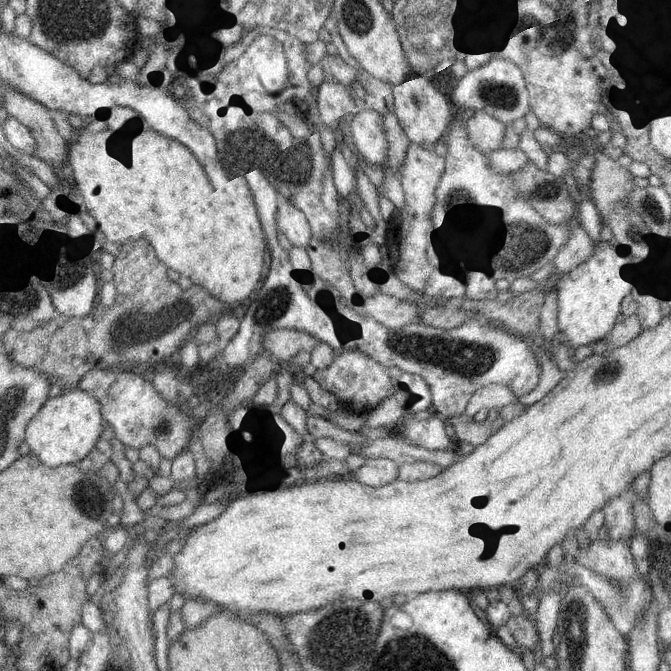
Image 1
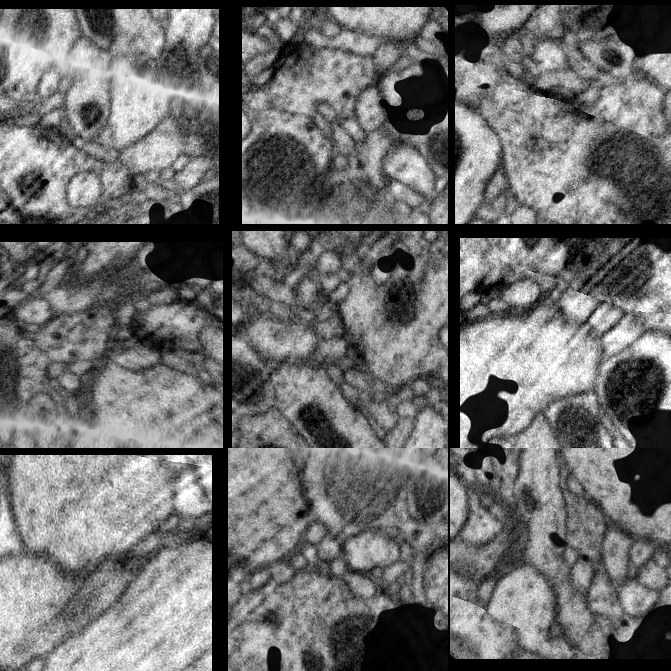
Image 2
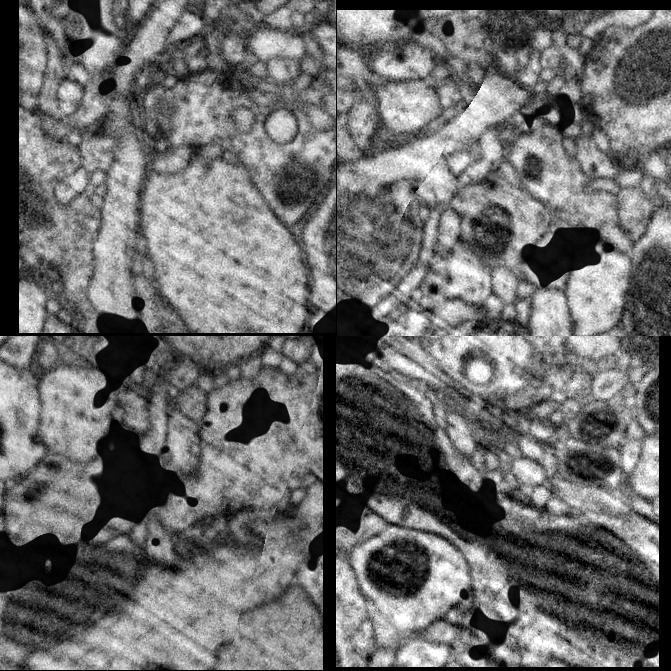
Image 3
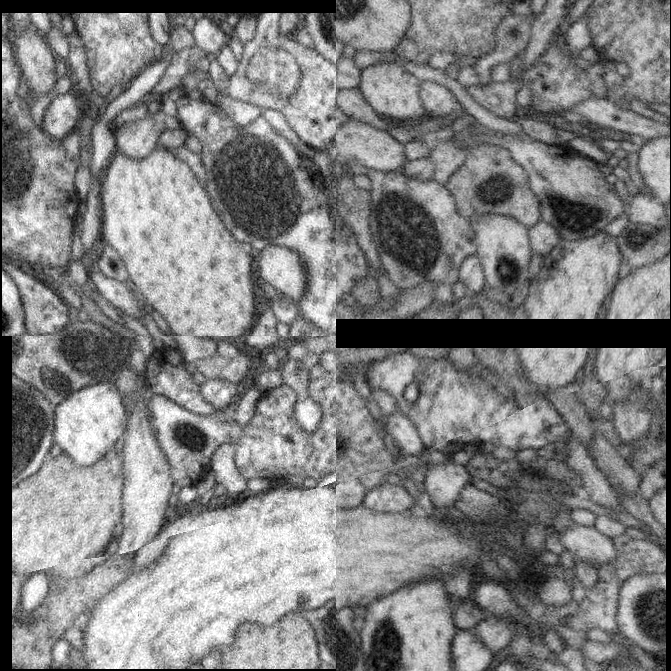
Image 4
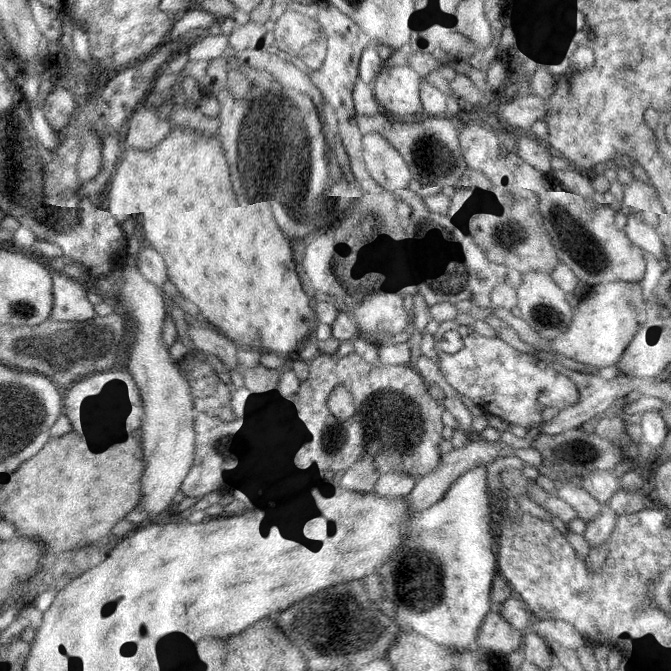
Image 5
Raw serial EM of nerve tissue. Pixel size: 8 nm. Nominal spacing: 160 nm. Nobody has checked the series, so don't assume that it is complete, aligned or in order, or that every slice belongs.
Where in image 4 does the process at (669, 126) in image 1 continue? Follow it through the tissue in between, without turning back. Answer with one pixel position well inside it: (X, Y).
(661, 158)

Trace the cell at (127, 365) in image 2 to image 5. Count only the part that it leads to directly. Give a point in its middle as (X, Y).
(144, 129)

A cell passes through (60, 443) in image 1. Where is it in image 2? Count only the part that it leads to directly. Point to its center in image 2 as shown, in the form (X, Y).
(520, 613)

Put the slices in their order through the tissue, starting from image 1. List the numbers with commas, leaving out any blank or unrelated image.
1, 4, 5, 2, 3

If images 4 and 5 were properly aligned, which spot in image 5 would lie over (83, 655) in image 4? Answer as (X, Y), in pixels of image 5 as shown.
(48, 643)

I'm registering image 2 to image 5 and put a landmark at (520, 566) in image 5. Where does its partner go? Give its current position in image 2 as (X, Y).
(519, 151)

